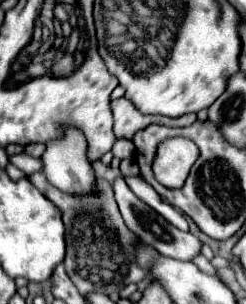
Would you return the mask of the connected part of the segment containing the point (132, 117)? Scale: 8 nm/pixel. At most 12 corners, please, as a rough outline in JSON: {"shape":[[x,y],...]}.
{"shape":[[125,97],[113,99],[115,137],[133,139],[153,123],[187,127],[195,113],[179,119],[143,115]]}

